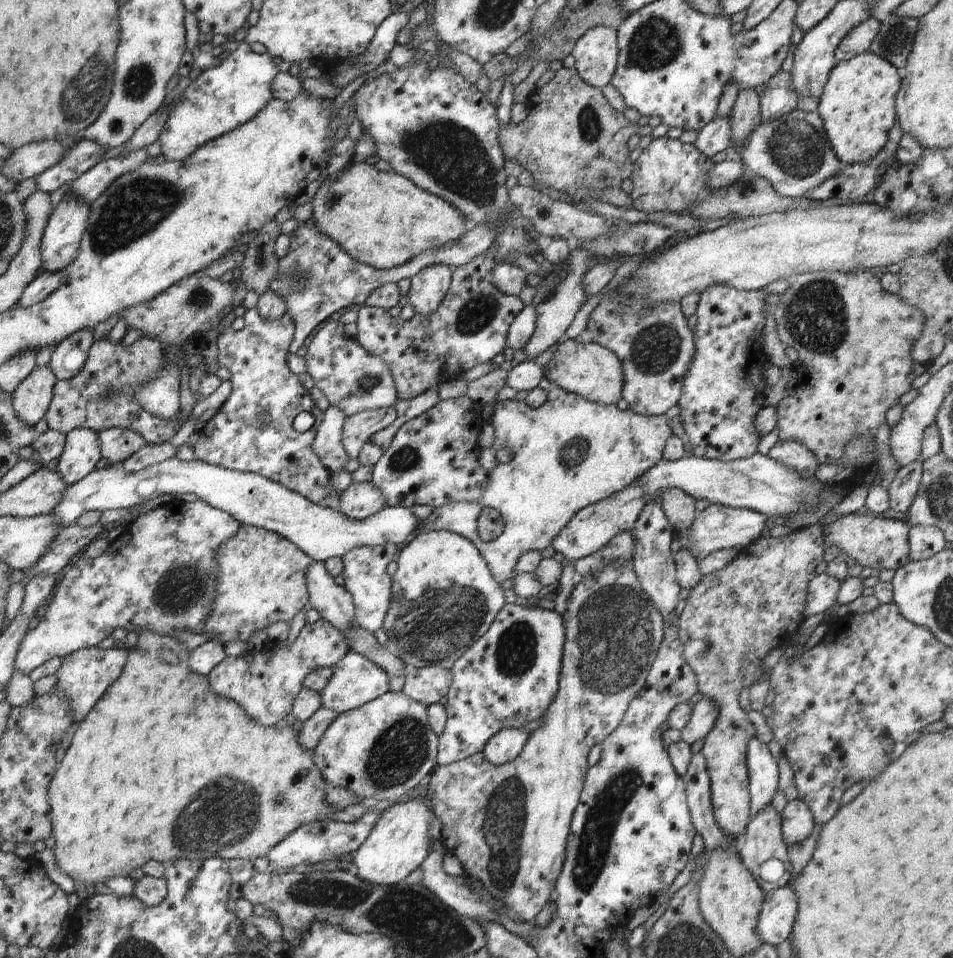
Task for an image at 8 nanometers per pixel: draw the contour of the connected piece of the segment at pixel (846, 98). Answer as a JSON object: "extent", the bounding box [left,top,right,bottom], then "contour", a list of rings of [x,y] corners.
{"extent":[816,52,901,165],"contour":[[[873,52],[856,55],[847,61],[840,61],[830,71],[826,86],[819,98],[816,110],[823,120],[825,131],[835,155],[843,165],[867,163],[882,150],[888,140],[889,130],[897,123],[896,97],[901,85],[900,70],[886,59]]]}

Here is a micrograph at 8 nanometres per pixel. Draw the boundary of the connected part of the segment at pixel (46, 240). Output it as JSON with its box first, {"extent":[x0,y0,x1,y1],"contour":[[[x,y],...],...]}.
{"extent":[40,192,91,271],"contour":[[[70,192],[53,208],[40,247],[42,267],[46,271],[68,267],[76,258],[90,214],[91,206]]]}

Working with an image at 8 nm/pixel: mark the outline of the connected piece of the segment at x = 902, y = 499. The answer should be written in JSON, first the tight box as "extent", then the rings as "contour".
{"extent":[889,460,922,512],"contour":[[[918,460],[899,467],[890,484],[889,505],[896,512],[906,512],[920,488],[922,463]]]}

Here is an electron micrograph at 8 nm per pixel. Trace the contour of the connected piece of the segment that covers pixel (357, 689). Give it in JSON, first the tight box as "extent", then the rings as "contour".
{"extent":[321,651,390,714],"contour":[[[348,651],[340,662],[333,666],[333,675],[328,684],[321,690],[322,707],[335,710],[337,714],[345,713],[386,694],[390,690],[390,678],[379,666],[370,662],[368,658],[354,651]]]}

